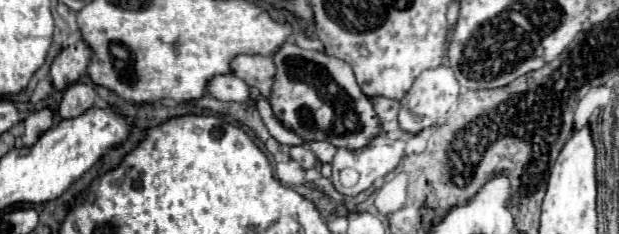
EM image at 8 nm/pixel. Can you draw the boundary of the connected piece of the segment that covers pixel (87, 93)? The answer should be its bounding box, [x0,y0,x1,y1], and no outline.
[59,83,95,119]

